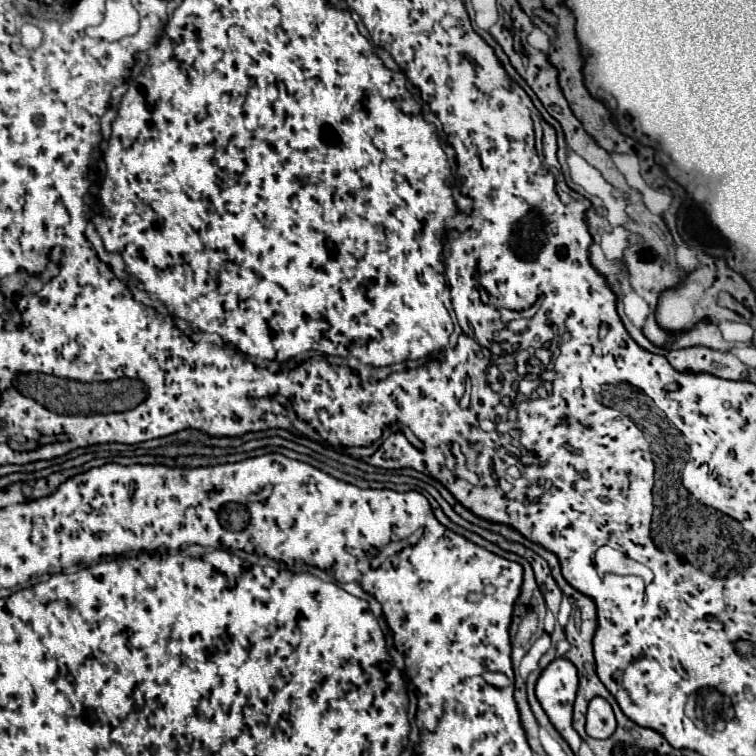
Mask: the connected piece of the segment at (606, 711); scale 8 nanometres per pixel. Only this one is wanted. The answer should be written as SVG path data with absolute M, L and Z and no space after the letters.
M595 697L587 709L587 735L595 739L611 737L617 727L615 713L603 697Z

